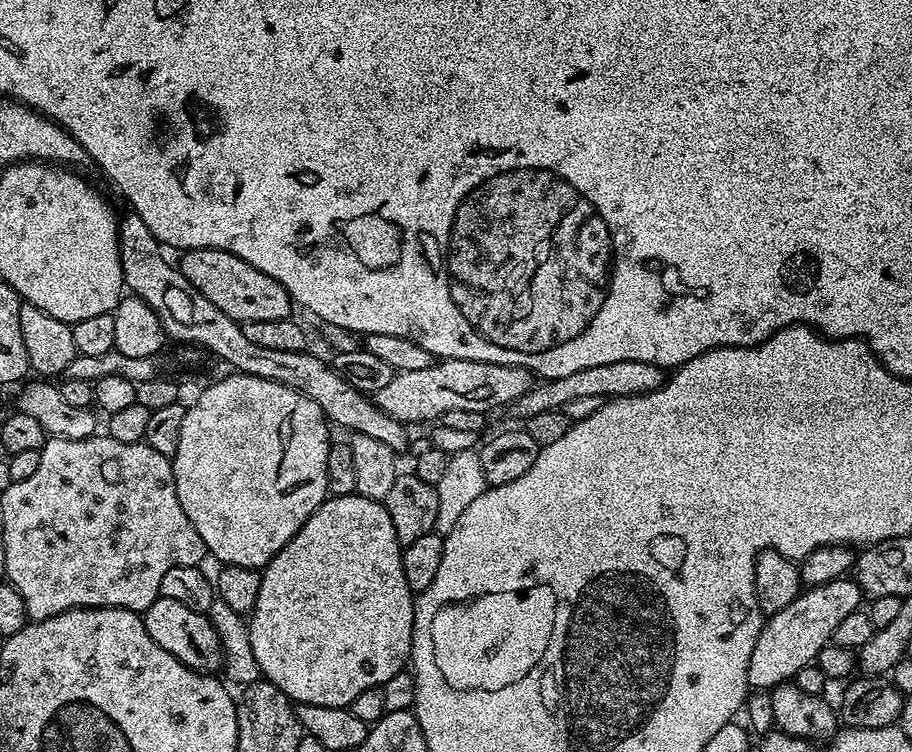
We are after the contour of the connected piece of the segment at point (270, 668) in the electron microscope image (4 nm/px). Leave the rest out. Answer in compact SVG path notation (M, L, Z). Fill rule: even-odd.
M355 494L350 496L332 496L331 498L325 499L324 503L318 506L318 510L314 510L314 514L310 514L310 518L306 518L302 530L298 530L298 534L294 534L294 538L290 538L290 542L286 542L286 546L282 546L282 550L278 550L278 554L274 554L274 558L270 558L268 565L260 572L258 602L254 602L252 611L247 617L248 629L250 630L250 647L254 650L254 658L258 661L261 677L270 681L274 686L278 686L278 690L282 690L282 694L286 694L289 700L296 704L313 704L314 706L338 706L339 708L346 708L352 705L354 698L358 698L358 694L362 694L362 690L383 688L386 682L390 682L390 678L394 678L394 674L405 671L406 665L409 663L412 654L412 631L414 630L415 609L414 593L410 590L410 586L406 582L406 574L402 570L402 545L398 542L398 534L394 534L394 522L390 522L390 514L384 509L383 503Z

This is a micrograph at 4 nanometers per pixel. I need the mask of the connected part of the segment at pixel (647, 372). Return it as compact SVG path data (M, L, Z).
M606 362L606 366L586 366L586 370L566 374L566 378L554 378L537 383L529 392L522 394L522 398L518 398L511 404L510 412L520 416L521 421L525 421L534 414L562 410L566 402L571 402L574 398L641 396L658 390L664 385L665 379L665 369L654 366L650 362Z

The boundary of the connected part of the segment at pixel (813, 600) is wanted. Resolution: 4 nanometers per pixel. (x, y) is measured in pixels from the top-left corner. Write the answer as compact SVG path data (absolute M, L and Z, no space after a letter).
M841 578L822 586L805 587L790 606L767 617L760 625L758 642L754 642L754 650L750 653L749 689L771 690L791 681L802 666L813 663L817 654L829 644L838 622L842 622L846 614L861 611L860 600L862 593L855 579Z

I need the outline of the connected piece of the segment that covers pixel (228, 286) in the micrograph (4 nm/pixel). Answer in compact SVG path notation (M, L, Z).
M189 248L178 260L180 273L222 314L226 314L237 324L244 325L246 322L278 322L287 320L293 315L294 301L289 292L281 284L274 282L262 270L254 270L250 262L242 262L234 254L217 248Z

